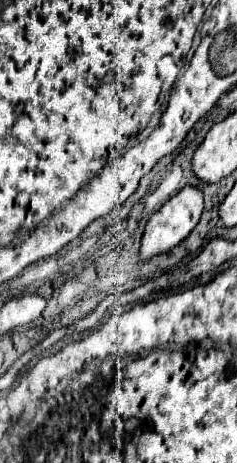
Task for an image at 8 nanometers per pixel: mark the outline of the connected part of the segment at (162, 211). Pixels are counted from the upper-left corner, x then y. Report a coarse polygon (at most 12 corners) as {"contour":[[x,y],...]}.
{"contour":[[185,186],[147,222],[139,258],[167,254],[197,226],[203,196]]}

